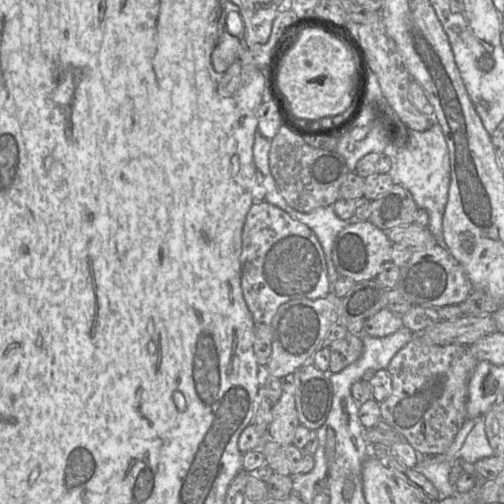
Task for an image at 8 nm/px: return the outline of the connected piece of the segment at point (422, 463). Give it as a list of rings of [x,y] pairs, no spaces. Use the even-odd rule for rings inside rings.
[[[484,417],[466,419],[456,434],[454,441],[444,453],[433,456],[421,456],[414,467],[435,486],[439,493],[439,500],[451,497],[457,493],[455,486],[453,487],[449,482],[451,467],[454,461],[459,458],[458,452],[463,446],[466,437],[481,419],[484,419]]]

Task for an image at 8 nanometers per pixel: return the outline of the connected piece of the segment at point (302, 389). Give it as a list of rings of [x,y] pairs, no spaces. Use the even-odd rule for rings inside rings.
[[[309,362],[291,375],[299,422],[310,431],[324,424],[331,409],[333,388],[329,374]]]

